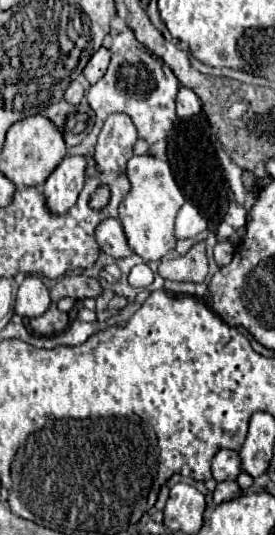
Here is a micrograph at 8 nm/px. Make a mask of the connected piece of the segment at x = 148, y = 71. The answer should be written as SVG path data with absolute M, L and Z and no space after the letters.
M126 29L124 33L114 37L110 53L112 53L112 61L110 61L110 67L108 67L106 75L98 83L94 83L90 87L88 95L86 95L90 107L96 113L94 129L88 133L88 137L80 145L68 149L70 155L88 155L88 167L86 167L88 177L96 173L96 165L94 165L94 159L92 159L94 153L84 153L84 151L94 149L98 131L102 129L102 123L106 121L108 115L126 113L132 119L134 127L138 129L138 137L144 139L150 145L150 155L154 155L154 157L164 155L166 133L172 129L172 125L176 121L174 101L176 101L178 85L180 85L176 75L170 69L168 69L168 75L166 75L164 69L162 69L162 63L148 53L148 49L134 37L134 33L130 29Z

